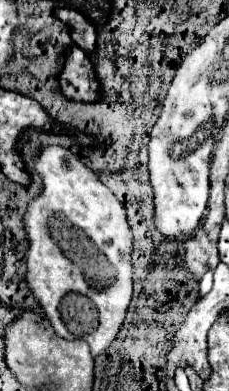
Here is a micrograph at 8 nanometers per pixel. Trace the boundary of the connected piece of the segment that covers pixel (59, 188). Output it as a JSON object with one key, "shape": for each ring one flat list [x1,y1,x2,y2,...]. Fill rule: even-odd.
{"shape":[[44,147,36,161,36,171,44,181,44,189,28,205,26,213,26,233,30,239,30,249,26,253,26,281,48,315,54,331,64,339,88,341,92,355,98,357,106,353,118,337,132,301,134,267,130,255,134,247,126,209,98,175,82,165,68,149],[68,293,80,293,100,309,102,323,98,323,96,333,78,337,64,325,60,305]]}

